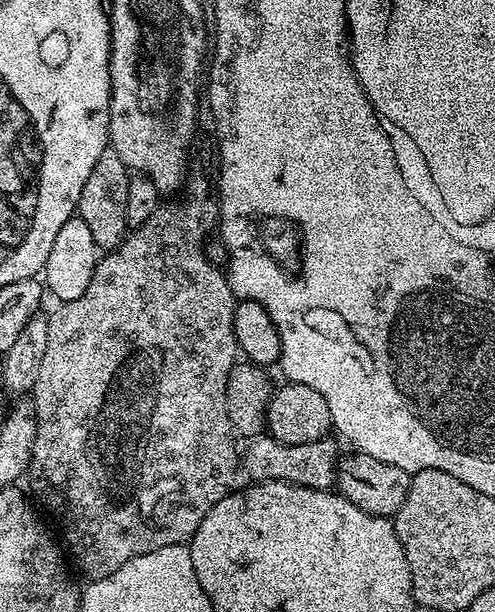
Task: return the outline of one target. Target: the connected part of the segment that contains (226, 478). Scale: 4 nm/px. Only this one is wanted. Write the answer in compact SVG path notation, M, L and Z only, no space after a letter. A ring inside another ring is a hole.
M192 159L189 164L189 179L182 193L183 200L169 205L168 208L160 207L153 214L149 214L149 218L145 218L141 226L131 228L118 248L112 248L98 257L93 278L89 278L89 286L85 289L85 294L81 294L81 298L56 303L54 305L56 308L47 316L49 336L45 341L45 354L41 358L41 370L37 370L35 387L29 393L29 399L35 403L35 408L33 407L35 437L31 442L31 461L27 464L26 475L31 476L31 484L35 487L40 502L43 503L42 511L46 513L49 520L51 515L50 523L53 528L55 523L54 531L66 555L70 557L73 564L75 559L76 566L87 575L88 581L100 580L113 574L113 570L125 566L125 562L141 554L161 550L165 546L187 544L195 537L194 528L201 526L205 514L209 514L209 510L213 510L213 506L217 506L217 502L221 502L221 498L225 498L228 492L236 487L236 437L233 435L231 419L227 413L225 386L229 382L229 370L233 370L241 352L234 334L234 312L237 301L227 285L226 275L220 269L218 272L203 253L203 243L206 242L207 235L210 232L212 235L219 223L219 197L216 184L216 161ZM187 516L191 516L188 528Z

